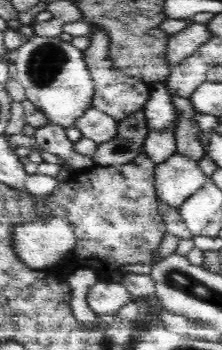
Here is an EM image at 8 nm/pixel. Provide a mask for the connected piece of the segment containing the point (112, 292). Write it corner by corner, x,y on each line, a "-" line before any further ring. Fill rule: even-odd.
98,281
90,290
86,301
96,314
116,314
125,304
133,302
134,296
122,283

